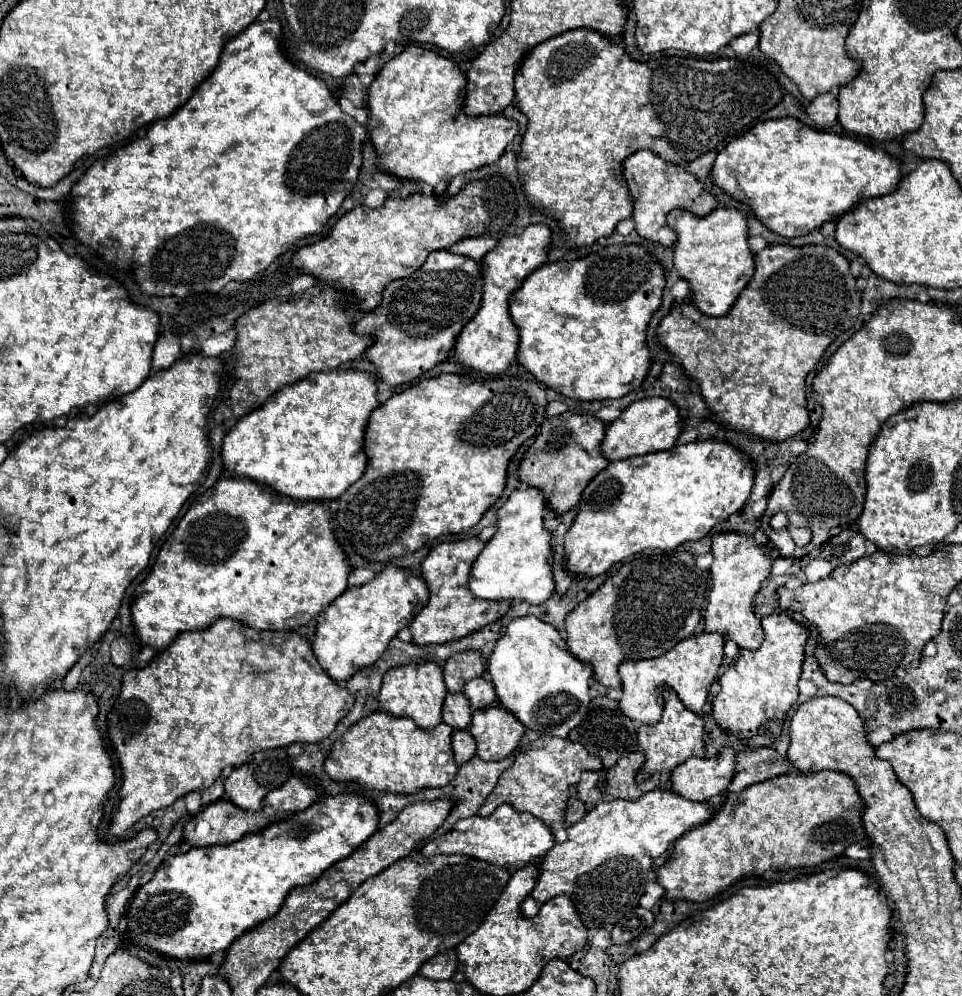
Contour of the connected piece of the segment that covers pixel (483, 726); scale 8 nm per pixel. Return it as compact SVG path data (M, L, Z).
M486 706L476 710L472 716L470 732L478 744L478 756L482 760L502 760L508 758L524 734L524 726L504 710L502 706Z

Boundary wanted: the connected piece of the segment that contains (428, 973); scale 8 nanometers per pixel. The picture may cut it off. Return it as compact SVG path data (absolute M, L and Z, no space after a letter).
M446 950L446 952L430 958L430 962L426 962L422 966L420 974L426 978L432 978L432 980L448 980L454 976L456 970L458 970L456 950Z

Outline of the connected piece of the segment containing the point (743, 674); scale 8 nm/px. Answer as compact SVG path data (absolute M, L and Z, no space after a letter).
M786 614L762 618L764 642L758 650L740 650L736 662L720 676L720 692L712 702L712 716L722 730L736 732L748 742L748 748L770 746L782 732L784 716L798 698L798 680L802 674L804 648L810 630Z

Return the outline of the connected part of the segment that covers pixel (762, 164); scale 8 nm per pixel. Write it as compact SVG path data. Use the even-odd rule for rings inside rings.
M796 118L766 120L756 124L752 130L730 142L718 154L712 166L712 174L714 174L714 182L724 192L748 204L766 228L770 228L774 234L780 234L784 238L810 234L812 230L820 228L824 222L834 220L838 214L850 212L858 202L862 202L862 198L868 200L872 196L884 196L894 192L902 178L900 162L882 148L872 148L850 136L808 128Z

